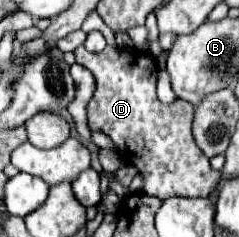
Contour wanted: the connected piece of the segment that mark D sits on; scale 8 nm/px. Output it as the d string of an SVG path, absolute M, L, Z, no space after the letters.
M82 45L74 51L76 63L86 67L94 79L96 79L96 91L86 107L88 111L88 125L92 129L100 129L106 133L114 145L118 155L122 157L124 163L132 163L140 169L144 175L144 191L148 195L156 195L158 199L168 199L174 195L180 197L208 197L212 187L218 183L218 171L210 167L208 157L202 155L202 151L196 147L192 139L192 113L194 105L188 101L174 101L170 107L162 105L156 97L156 59L148 53L140 53L136 49L116 49L116 47L106 47L102 53L90 53Z

